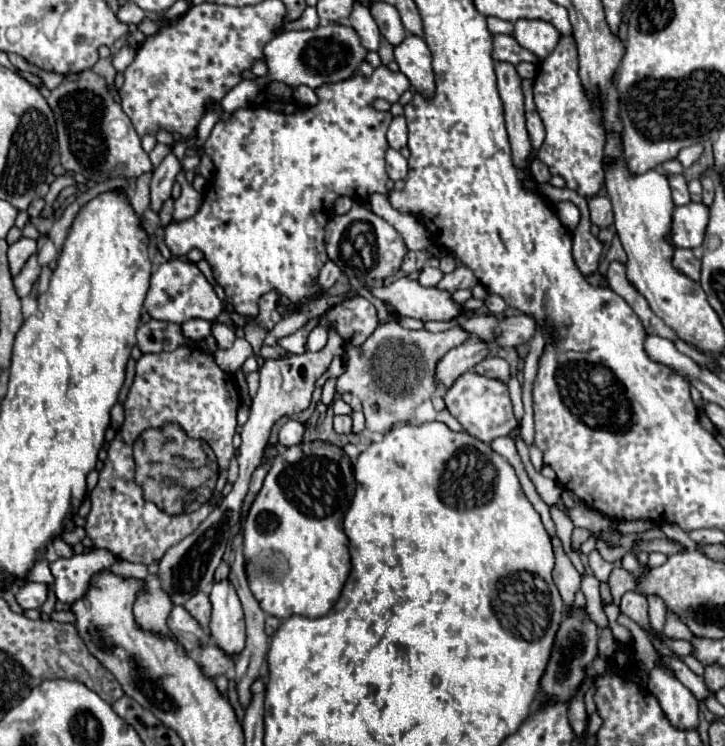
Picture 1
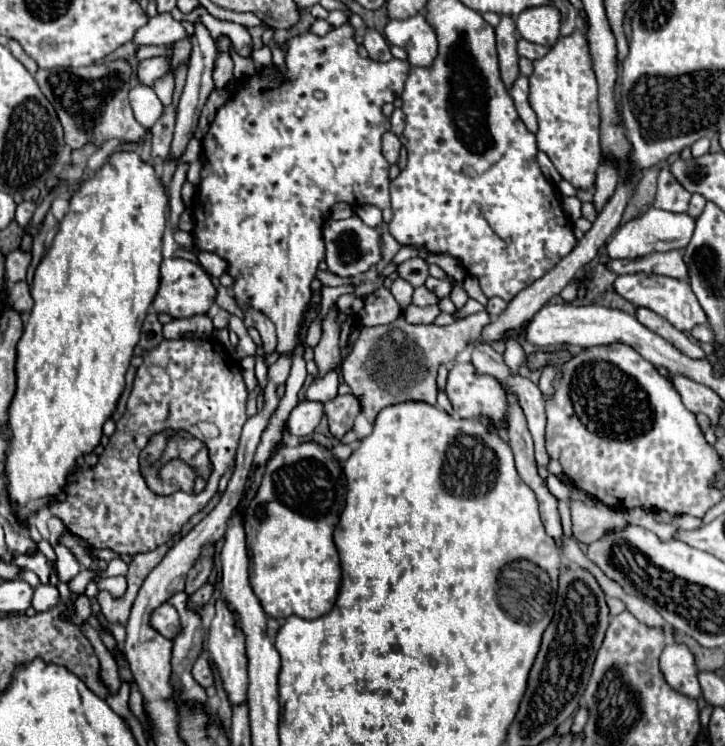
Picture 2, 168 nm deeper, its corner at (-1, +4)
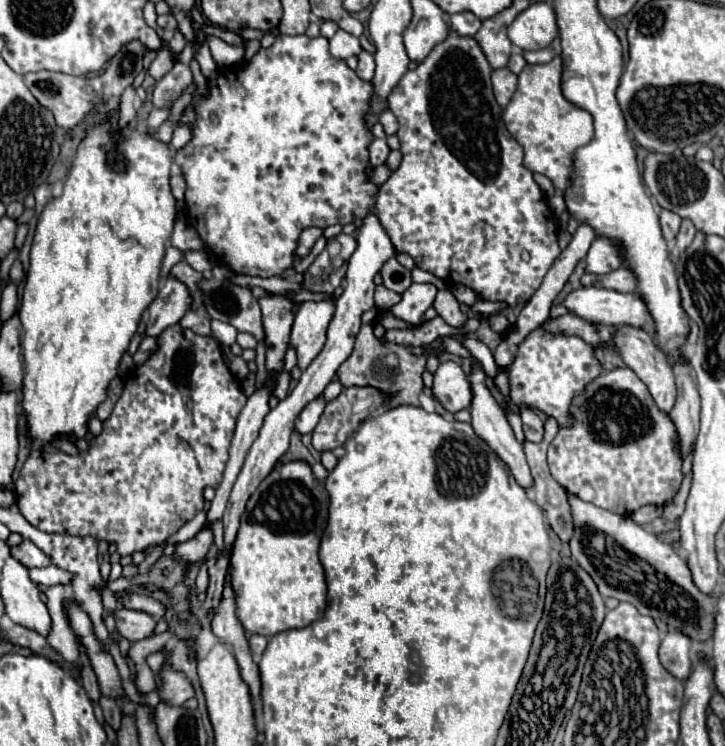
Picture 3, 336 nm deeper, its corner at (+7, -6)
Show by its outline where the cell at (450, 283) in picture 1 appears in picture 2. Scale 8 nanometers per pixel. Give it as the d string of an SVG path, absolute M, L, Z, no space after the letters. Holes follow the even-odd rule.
M428 277L428 281L426 281L426 287L428 287L430 291L434 291L438 297L448 297L450 291L452 291L452 285L454 285L454 281L452 281L450 277L448 277L448 279Z

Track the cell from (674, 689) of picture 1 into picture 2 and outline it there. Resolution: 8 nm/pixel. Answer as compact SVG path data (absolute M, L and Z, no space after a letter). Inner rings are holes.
M678 643L666 645L660 655L660 671L674 691L692 699L698 699L702 695L696 679L698 671L694 665L694 655L688 651L688 647Z

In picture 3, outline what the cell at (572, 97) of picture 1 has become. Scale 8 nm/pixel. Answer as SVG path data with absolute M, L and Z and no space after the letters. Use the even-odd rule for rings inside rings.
M554 57L544 65L526 65L518 75L518 87L502 111L502 121L510 135L524 149L524 167L546 175L556 189L566 189L572 175L572 155L594 137L594 125L588 111L568 103L560 91L562 59Z

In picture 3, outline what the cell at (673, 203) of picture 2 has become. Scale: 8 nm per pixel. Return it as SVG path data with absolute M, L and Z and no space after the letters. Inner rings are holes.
M660 211L660 223L662 223L662 233L666 241L674 241L674 237L678 235L680 229L680 217L670 213L670 211Z

